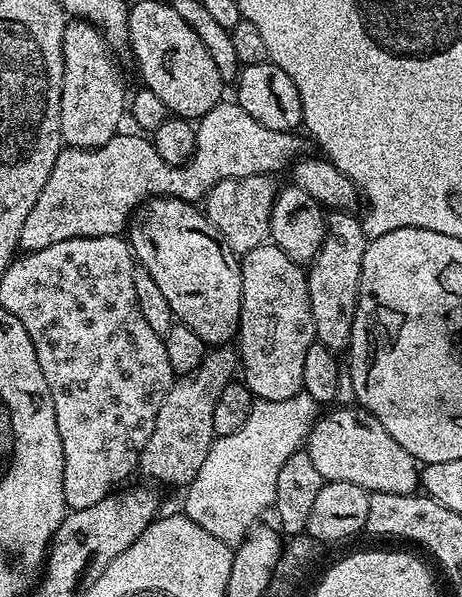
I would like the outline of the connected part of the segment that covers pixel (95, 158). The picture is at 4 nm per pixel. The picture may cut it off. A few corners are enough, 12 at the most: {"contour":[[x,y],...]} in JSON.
{"contour":[[236,101],[196,120],[180,167],[144,134],[62,146],[22,252],[121,235],[164,197],[273,175],[306,140]]}

